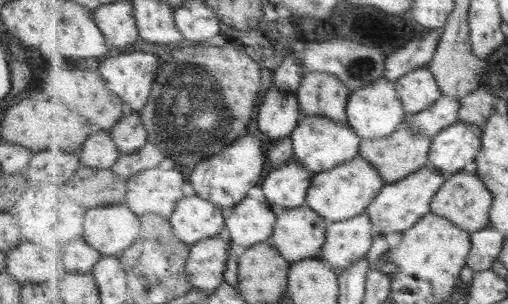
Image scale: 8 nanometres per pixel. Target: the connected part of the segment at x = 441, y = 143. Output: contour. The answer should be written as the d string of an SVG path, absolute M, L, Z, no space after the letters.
M461 120L443 129L432 140L432 151L429 154L430 164L433 165L446 179L455 173L460 173L474 167L477 156L481 153L482 130L477 125Z

